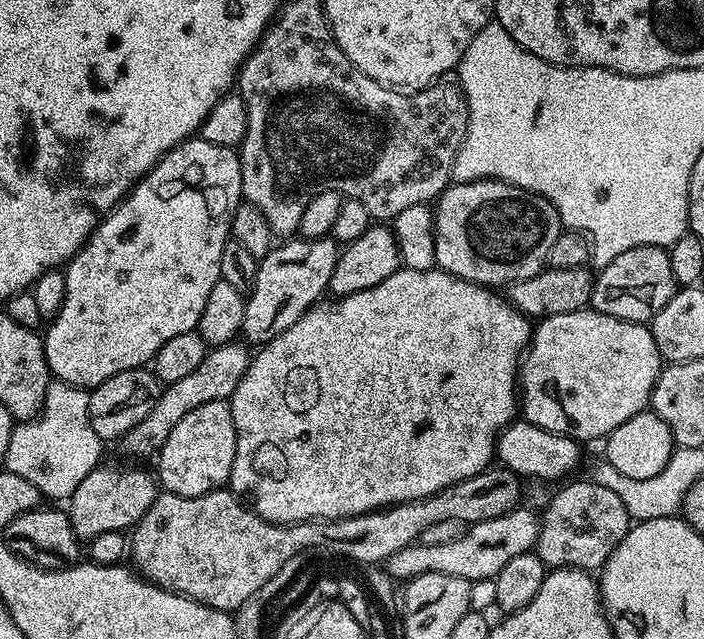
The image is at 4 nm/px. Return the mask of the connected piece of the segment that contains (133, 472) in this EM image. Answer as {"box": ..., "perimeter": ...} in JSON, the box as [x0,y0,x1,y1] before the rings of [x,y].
{"box":[66,463,158,542],"perimeter":[[[101,463],[86,478],[70,498],[66,511],[82,542],[91,542],[98,534],[124,532],[131,529],[150,510],[158,495],[158,480],[144,468],[132,464]]]}

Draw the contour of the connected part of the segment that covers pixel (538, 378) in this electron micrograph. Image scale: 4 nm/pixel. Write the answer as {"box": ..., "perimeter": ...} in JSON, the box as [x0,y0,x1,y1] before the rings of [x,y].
{"box":[518,310,662,442],"perimeter":[[[581,310],[579,312],[571,312],[570,314],[554,314],[553,316],[543,317],[535,325],[530,337],[530,343],[518,364],[518,380],[522,385],[523,419],[542,430],[550,430],[559,436],[570,436],[577,442],[596,439],[599,441],[601,438],[607,438],[615,428],[622,426],[622,422],[634,418],[634,414],[645,411],[649,407],[652,391],[656,385],[656,380],[660,376],[661,367],[662,357],[652,337],[651,327],[647,323],[635,324],[632,320],[614,318],[610,314],[602,314],[595,310]]]}

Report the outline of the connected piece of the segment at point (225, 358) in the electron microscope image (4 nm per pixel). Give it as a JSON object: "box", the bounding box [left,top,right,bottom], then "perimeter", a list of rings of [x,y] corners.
{"box":[122,342,250,457],"perimeter":[[[233,342],[205,351],[202,362],[198,362],[194,374],[186,374],[186,378],[178,378],[178,382],[167,385],[161,391],[154,410],[150,410],[150,414],[146,414],[146,418],[142,418],[138,426],[134,426],[123,436],[122,445],[124,444],[125,450],[132,456],[155,457],[166,442],[166,438],[170,438],[170,430],[174,430],[174,426],[178,426],[178,422],[182,422],[182,418],[186,418],[190,410],[206,402],[228,400],[234,394],[238,382],[242,382],[248,369],[250,352],[247,350],[249,351],[243,343]]]}

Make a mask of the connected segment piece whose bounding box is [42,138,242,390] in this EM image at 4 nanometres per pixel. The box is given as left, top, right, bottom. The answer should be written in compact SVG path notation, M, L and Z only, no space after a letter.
M189 138L177 148L171 148L156 165L148 171L147 176L141 178L131 192L97 223L88 241L83 248L68 261L64 277L66 278L66 298L62 306L51 317L48 333L43 333L44 353L48 363L48 371L55 379L73 384L85 390L97 388L106 378L114 374L122 374L122 370L145 367L149 362L155 361L158 350L170 342L170 338L178 338L178 334L197 331L202 309L206 307L206 298L210 298L210 290L221 280L220 263L222 262L222 250L230 238L232 230L232 215L242 202L242 170L240 169L240 157L237 149L226 146L214 146L214 142L206 142L199 138Z

